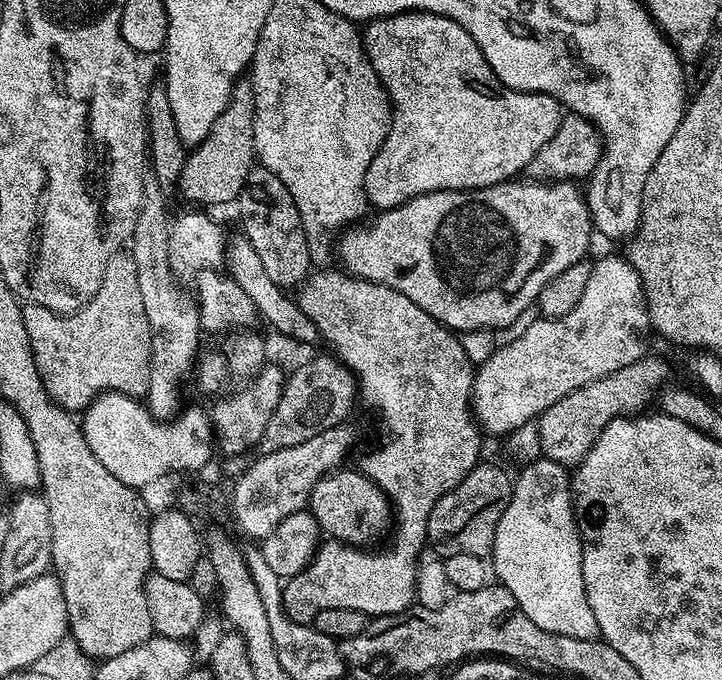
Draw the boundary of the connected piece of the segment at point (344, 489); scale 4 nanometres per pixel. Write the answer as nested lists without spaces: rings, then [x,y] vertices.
[[[337,470],[329,475],[321,476],[317,480],[314,490],[308,496],[307,507],[312,516],[317,520],[319,531],[325,537],[340,540],[344,544],[355,544],[357,546],[372,546],[376,539],[384,532],[384,527],[389,527],[390,517],[393,515],[392,505],[382,489],[373,480],[365,476],[359,470],[344,472]]]

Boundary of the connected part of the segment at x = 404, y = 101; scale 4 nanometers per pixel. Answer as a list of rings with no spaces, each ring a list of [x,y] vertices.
[[[399,12],[393,16],[384,16],[381,20],[367,21],[362,39],[370,66],[374,66],[382,86],[388,92],[388,99],[392,102],[392,125],[386,134],[386,142],[382,142],[378,154],[374,154],[374,162],[370,162],[370,170],[366,170],[364,179],[364,189],[373,209],[398,208],[427,192],[458,192],[462,188],[485,188],[519,177],[527,169],[530,158],[534,158],[534,154],[538,154],[538,150],[542,150],[542,146],[546,146],[546,142],[554,138],[554,130],[558,130],[562,119],[561,104],[545,92],[519,92],[513,88],[505,88],[494,70],[490,70],[490,62],[486,62],[474,38],[470,38],[470,34],[466,34],[466,30],[462,30],[462,26],[458,26],[458,22],[450,18],[433,12]]]

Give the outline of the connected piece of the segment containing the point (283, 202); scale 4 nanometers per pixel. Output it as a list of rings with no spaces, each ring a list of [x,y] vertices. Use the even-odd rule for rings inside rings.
[[[263,166],[253,167],[244,179],[244,188],[238,201],[242,235],[258,253],[258,259],[266,269],[270,282],[283,290],[296,290],[308,279],[313,271],[312,252],[308,249],[310,237],[304,232],[298,206],[290,198],[290,190],[282,186],[282,181]]]

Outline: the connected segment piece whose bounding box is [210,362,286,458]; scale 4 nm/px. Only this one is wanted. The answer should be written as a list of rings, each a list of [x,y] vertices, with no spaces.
[[[272,362],[265,363],[264,367],[251,377],[237,392],[229,396],[221,395],[213,408],[210,408],[210,417],[214,429],[214,444],[217,449],[225,452],[225,457],[244,456],[248,451],[255,449],[266,434],[270,416],[278,407],[278,398],[282,398],[286,372]]]

